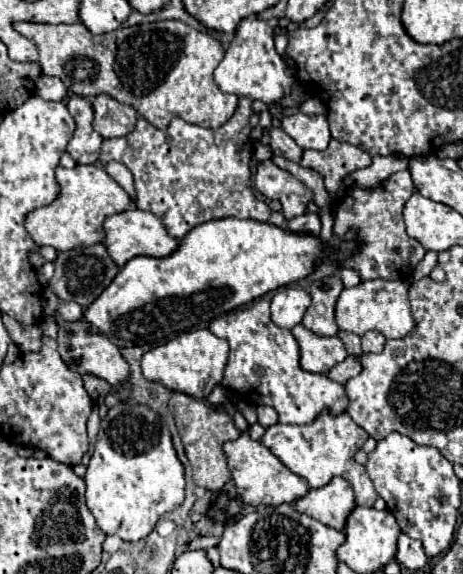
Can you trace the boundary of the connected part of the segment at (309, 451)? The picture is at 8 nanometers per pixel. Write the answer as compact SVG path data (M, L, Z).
M324 412L318 416L312 424L304 426L290 426L290 424L274 424L266 428L266 434L262 436L262 444L272 450L272 454L296 476L304 478L312 488L326 486L334 476L346 478L356 494L358 506L372 506L378 498L374 484L370 476L366 474L362 464L354 462L356 450L362 448L362 444L368 440L368 432L362 430L346 412L338 416L330 416Z

